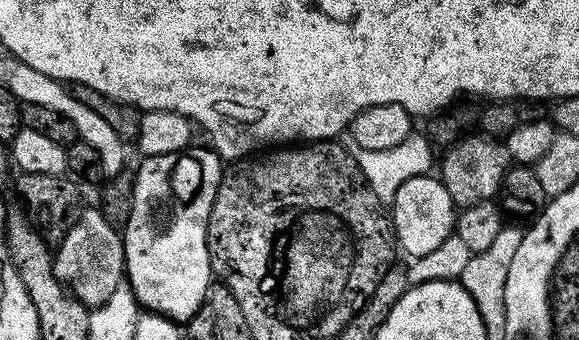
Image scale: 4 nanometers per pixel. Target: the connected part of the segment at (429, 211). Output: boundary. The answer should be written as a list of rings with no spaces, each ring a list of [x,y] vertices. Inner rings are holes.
[[[427,174],[402,181],[402,189],[390,201],[390,222],[399,250],[401,247],[408,257],[417,259],[438,249],[455,232],[457,214],[458,208],[439,178]]]

